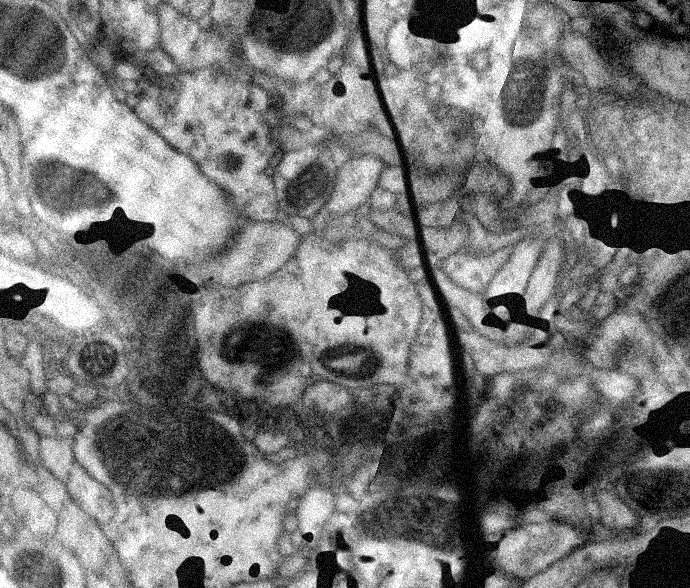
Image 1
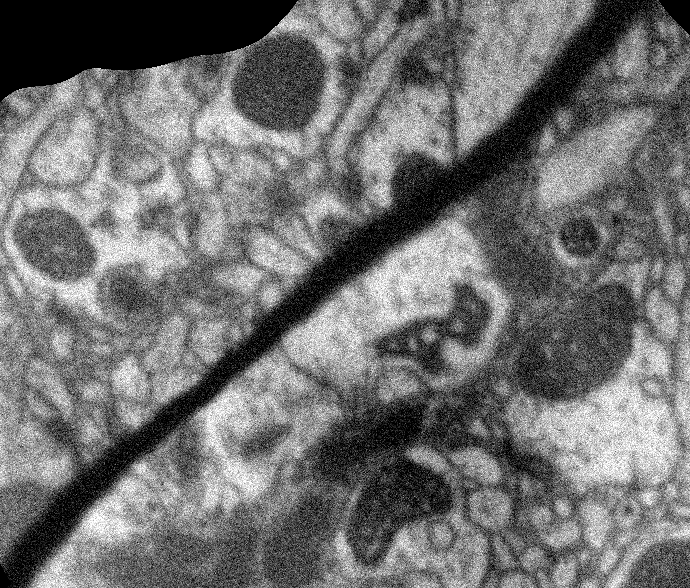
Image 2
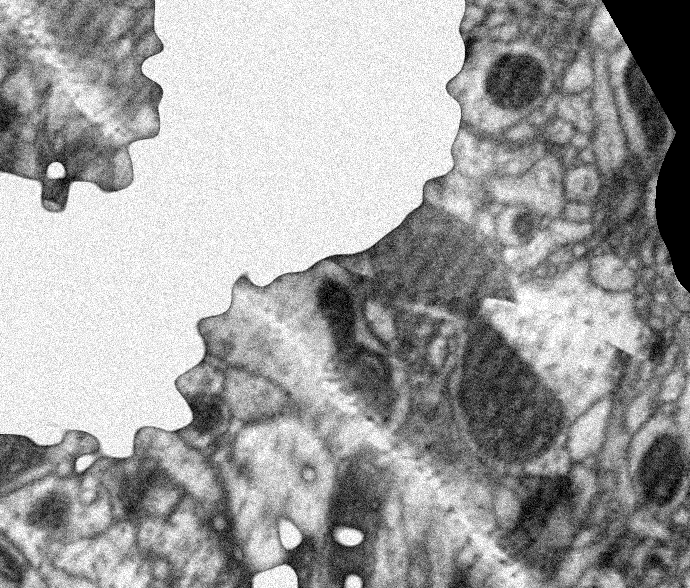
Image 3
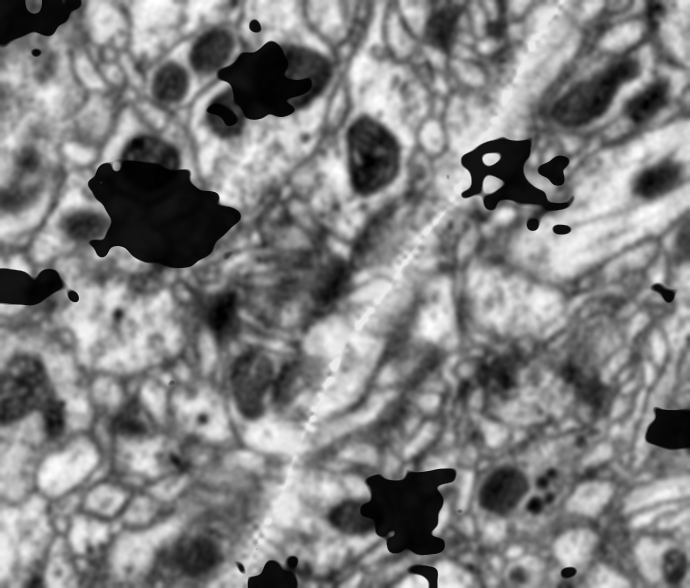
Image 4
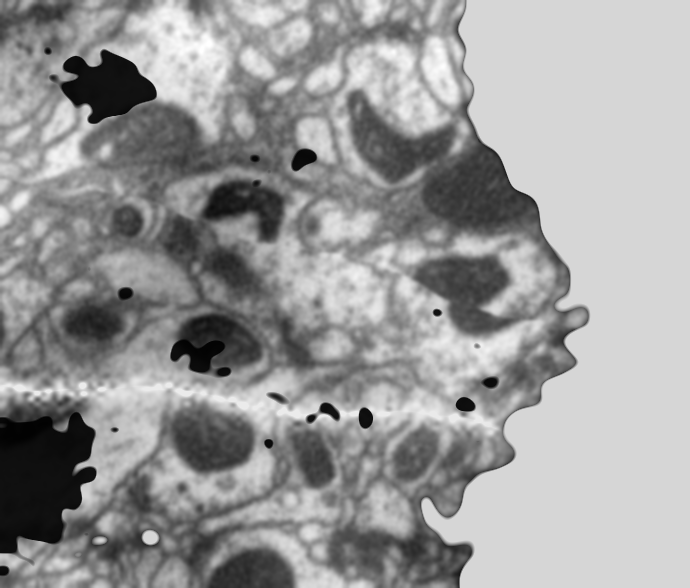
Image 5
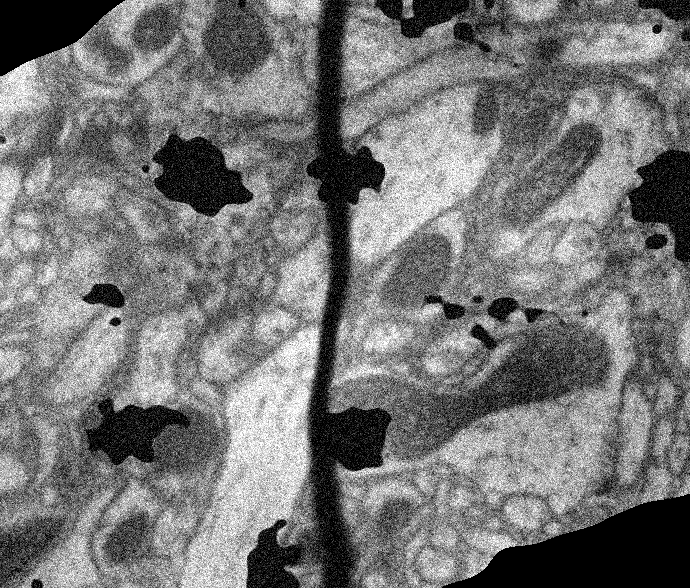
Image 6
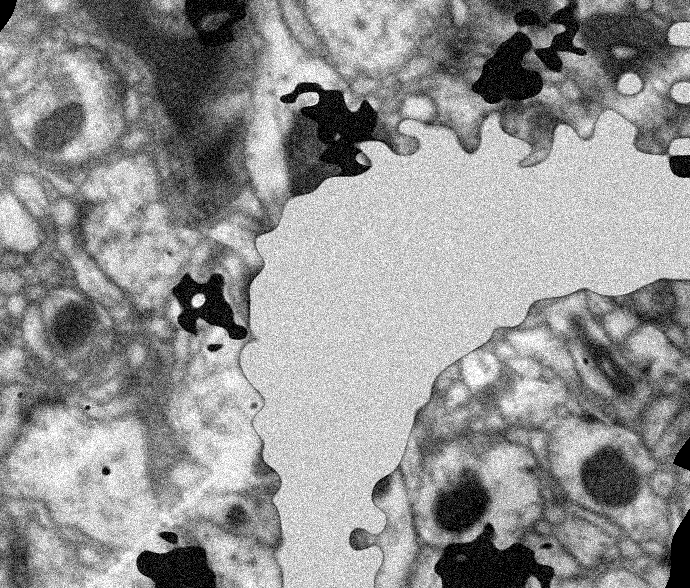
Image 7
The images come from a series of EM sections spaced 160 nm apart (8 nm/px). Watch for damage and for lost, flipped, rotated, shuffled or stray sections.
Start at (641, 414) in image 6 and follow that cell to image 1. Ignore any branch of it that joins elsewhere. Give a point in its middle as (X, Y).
(96, 502)

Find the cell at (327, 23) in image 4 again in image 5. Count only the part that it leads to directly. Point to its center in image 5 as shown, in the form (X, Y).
(384, 510)

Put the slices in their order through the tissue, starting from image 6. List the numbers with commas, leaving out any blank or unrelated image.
6, 3, 1, 2, 5, 7, 4

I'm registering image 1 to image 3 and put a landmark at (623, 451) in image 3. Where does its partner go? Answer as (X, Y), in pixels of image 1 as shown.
(70, 532)

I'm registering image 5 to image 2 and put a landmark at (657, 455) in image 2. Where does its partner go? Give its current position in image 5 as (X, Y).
(175, 11)

